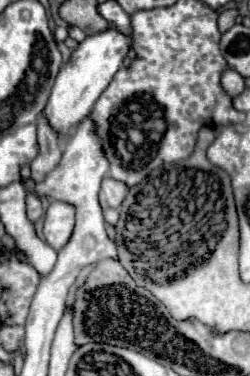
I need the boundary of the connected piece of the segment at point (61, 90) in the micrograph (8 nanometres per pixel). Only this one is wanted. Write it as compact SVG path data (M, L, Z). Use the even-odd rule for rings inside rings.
M114 28L88 36L84 42L78 44L78 48L72 52L70 60L62 66L60 74L56 76L56 84L52 88L48 104L44 108L44 116L46 116L46 120L50 120L50 126L54 128L54 132L58 132L58 138L66 138L70 134L70 130L74 128L74 124L80 124L90 114L96 100L110 84L112 76L122 66L122 60L126 56L128 48L130 48L130 38L116 32Z

